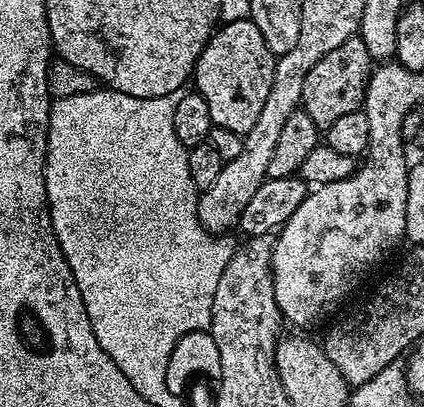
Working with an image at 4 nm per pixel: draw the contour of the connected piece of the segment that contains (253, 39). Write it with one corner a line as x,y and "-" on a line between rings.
228,21
215,28
195,61
192,74
193,88
208,107
211,126
219,125
245,135
255,125
264,108
264,99
272,91
275,60
275,54
270,52
253,21

